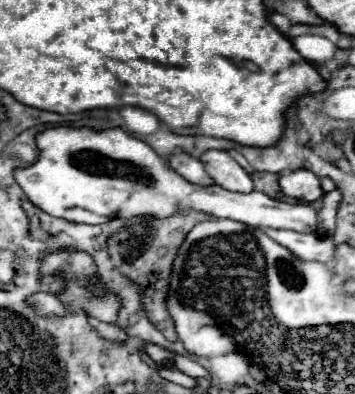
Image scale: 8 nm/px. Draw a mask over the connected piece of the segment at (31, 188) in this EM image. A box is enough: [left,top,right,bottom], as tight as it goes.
[16,127,318,233]

